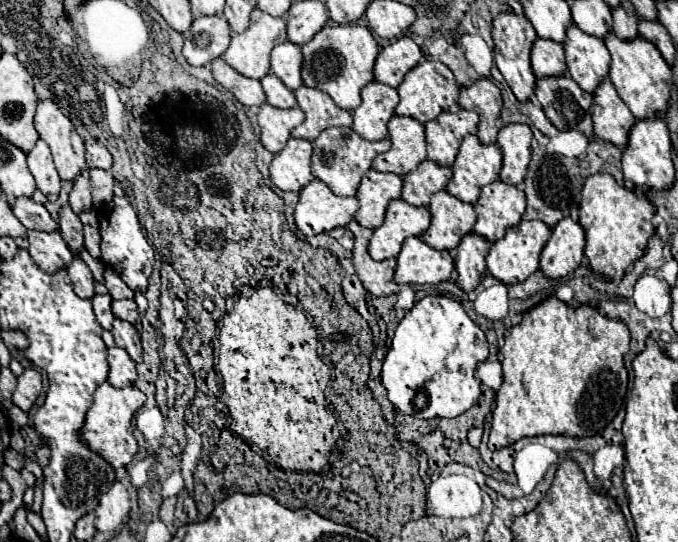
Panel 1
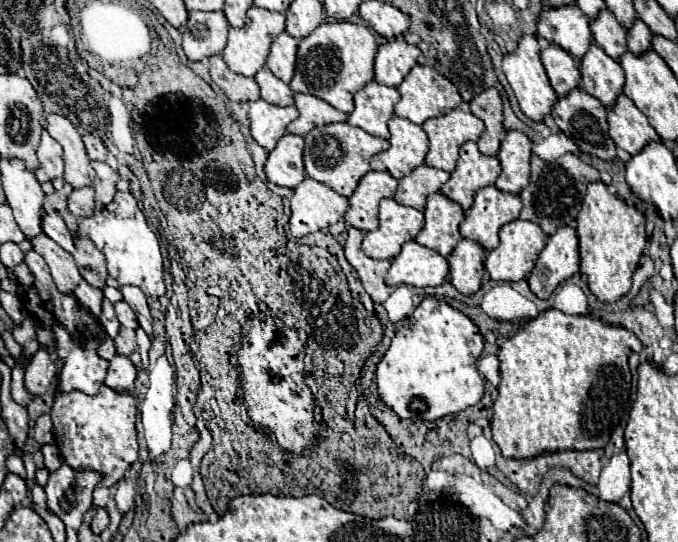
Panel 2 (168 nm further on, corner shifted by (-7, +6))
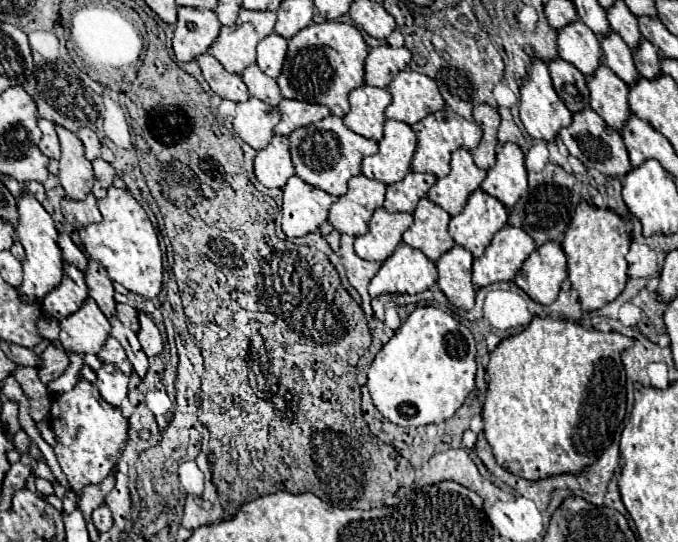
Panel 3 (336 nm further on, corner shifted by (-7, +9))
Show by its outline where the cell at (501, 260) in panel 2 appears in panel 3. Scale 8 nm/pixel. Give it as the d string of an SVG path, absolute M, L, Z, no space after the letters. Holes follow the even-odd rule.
M506 225L492 237L484 255L474 259L472 283L486 287L498 281L512 281L534 249L536 245L528 233Z

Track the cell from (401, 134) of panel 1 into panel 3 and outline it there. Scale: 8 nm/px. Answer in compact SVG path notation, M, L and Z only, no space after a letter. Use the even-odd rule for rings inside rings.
M386 119L384 137L378 141L378 153L364 157L362 175L382 181L384 185L398 183L410 171L410 161L416 151L416 135L410 125Z

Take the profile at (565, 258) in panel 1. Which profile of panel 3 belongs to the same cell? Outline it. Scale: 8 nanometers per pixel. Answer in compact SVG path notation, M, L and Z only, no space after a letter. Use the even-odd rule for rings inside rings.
M548 241L522 263L520 277L516 277L514 283L532 301L550 305L556 301L560 285L566 279L566 275L568 265L560 243Z

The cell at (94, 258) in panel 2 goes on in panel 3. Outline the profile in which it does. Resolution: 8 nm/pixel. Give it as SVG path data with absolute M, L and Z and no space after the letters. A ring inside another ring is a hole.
M90 259L86 269L86 285L90 289L90 297L98 303L100 311L110 319L116 315L116 301L114 301L114 287L104 271L104 267Z

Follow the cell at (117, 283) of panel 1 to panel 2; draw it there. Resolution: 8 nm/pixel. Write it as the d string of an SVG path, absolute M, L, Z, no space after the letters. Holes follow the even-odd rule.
M120 286L120 292L124 296L124 300L132 306L132 310L136 312L136 318L140 322L140 326L148 332L148 336L152 338L152 316L150 316L150 310L148 310L148 302L146 302L146 296L144 292L138 288L138 286Z

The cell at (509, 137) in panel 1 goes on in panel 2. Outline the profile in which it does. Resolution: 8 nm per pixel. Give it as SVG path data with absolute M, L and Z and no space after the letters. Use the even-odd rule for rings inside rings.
M520 130L506 132L498 152L502 174L498 176L496 186L504 192L520 194L530 180L530 156L532 156L532 140Z

